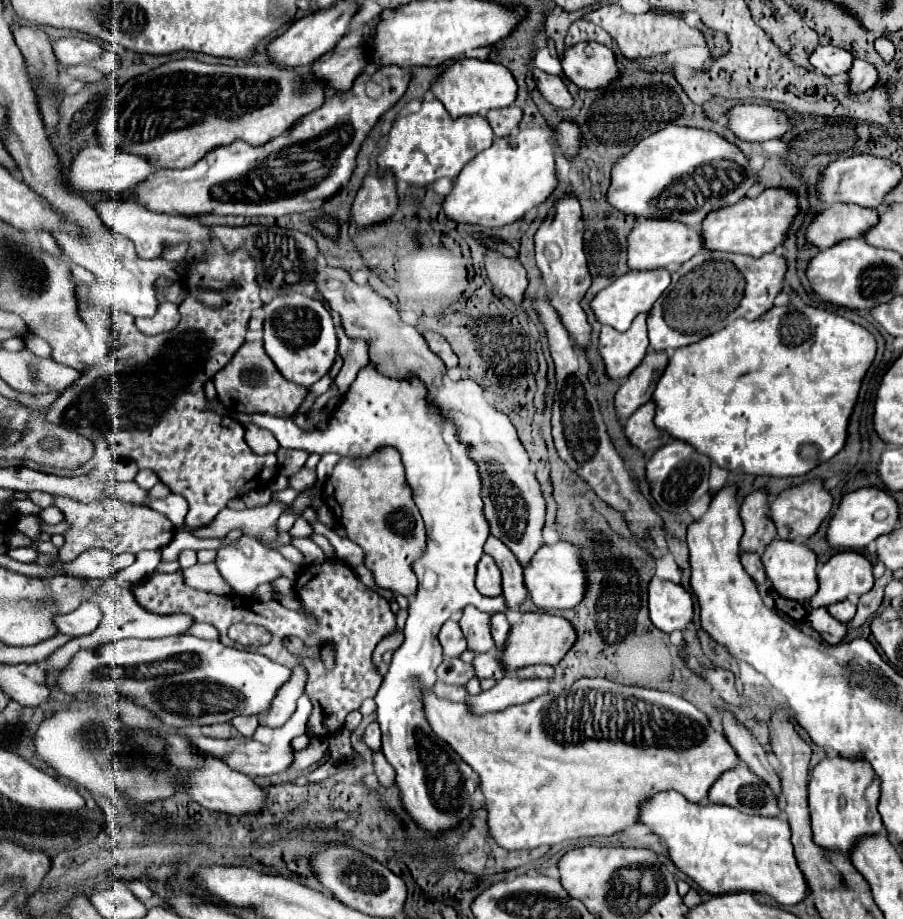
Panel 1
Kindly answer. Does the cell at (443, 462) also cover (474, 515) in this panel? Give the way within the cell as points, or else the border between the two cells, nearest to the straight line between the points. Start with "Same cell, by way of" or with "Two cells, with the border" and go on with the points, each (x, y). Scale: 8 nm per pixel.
Same cell, by way of (456, 510)

